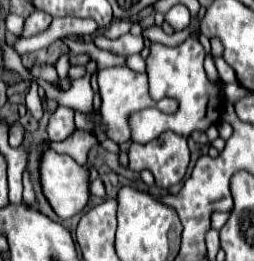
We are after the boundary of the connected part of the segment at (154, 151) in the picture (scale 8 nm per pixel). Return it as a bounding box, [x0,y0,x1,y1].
[129,133,189,189]

